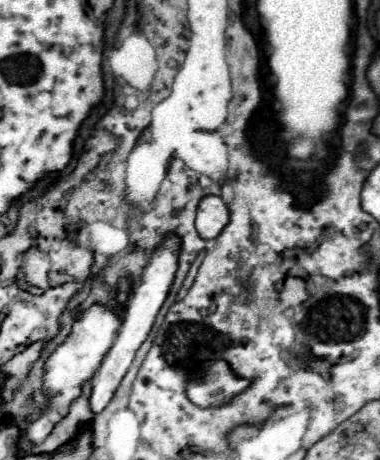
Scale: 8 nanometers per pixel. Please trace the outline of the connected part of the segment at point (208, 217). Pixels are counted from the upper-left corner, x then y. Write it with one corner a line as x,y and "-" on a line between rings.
205,196
197,210
197,232
203,240
217,238
229,224
229,208
219,196

